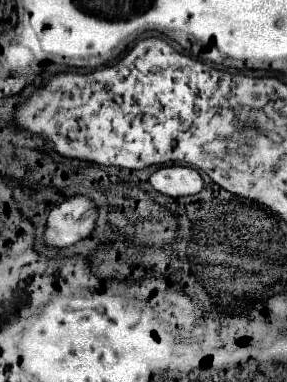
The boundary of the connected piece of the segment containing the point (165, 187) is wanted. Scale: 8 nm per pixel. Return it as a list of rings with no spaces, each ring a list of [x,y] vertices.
[[[167,165],[157,169],[149,183],[155,191],[169,195],[169,197],[185,197],[195,195],[203,189],[203,179],[197,169],[187,165]]]

